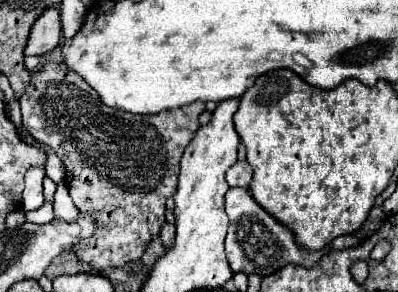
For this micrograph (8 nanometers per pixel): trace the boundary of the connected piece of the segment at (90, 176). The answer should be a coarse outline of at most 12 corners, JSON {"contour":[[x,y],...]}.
{"contour":[[50,60],[20,96],[98,270],[166,220],[206,104],[130,114]]}

